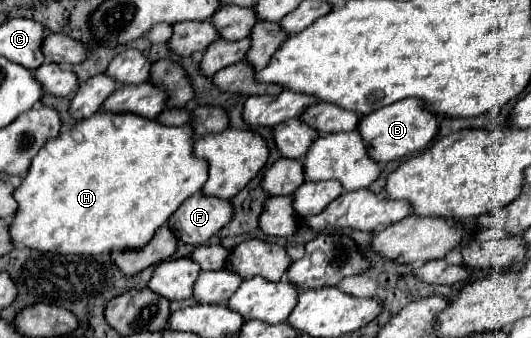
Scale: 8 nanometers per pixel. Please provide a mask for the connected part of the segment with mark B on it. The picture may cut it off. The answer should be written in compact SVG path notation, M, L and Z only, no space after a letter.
M418 99L396 101L388 107L372 111L366 117L360 117L360 121L358 121L358 133L366 145L368 157L382 165L388 161L394 161L394 159L402 159L402 157L420 153L432 141L436 131L438 131L436 115L426 111L422 107L422 101L418 101Z

